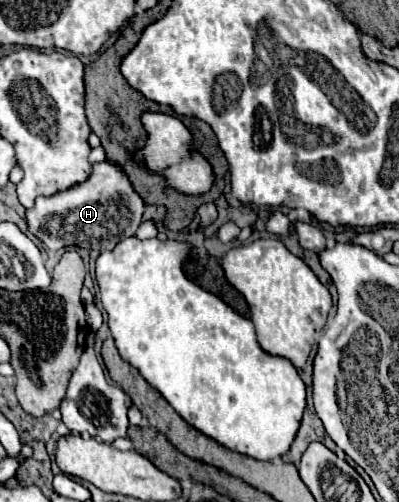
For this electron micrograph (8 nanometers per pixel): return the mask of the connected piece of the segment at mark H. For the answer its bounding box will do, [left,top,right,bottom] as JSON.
[25,161,143,251]

